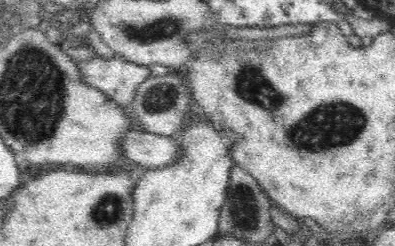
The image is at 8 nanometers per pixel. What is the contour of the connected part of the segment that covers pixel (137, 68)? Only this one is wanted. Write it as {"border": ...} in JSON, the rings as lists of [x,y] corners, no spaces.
{"border":[[[95,55],[90,62],[78,62],[83,82],[107,94],[115,103],[129,108],[137,87],[149,79],[149,66],[137,65],[123,58]]]}

